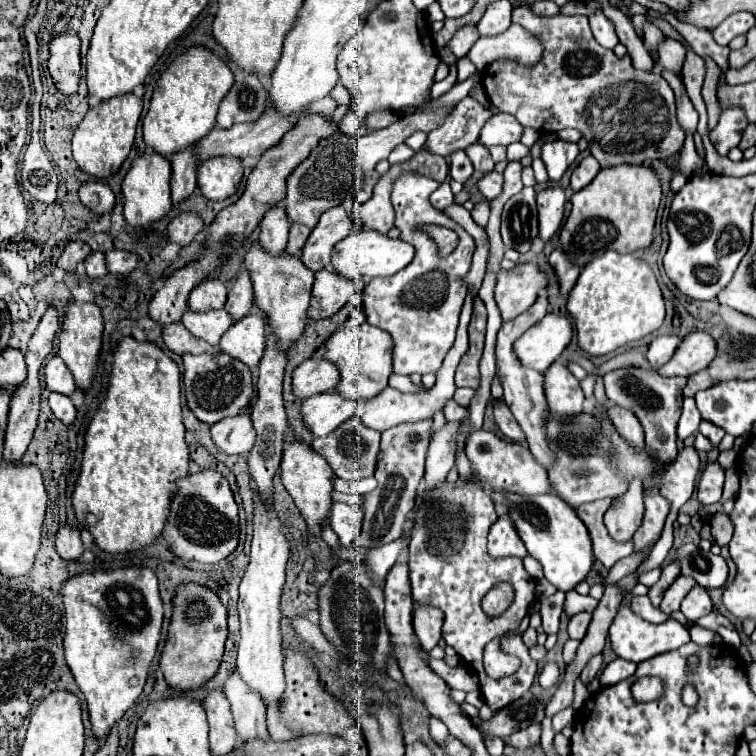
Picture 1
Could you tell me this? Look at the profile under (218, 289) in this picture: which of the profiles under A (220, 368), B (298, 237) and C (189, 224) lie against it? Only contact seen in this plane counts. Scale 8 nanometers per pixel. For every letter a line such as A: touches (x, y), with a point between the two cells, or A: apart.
A: apart
B: apart
C: apart

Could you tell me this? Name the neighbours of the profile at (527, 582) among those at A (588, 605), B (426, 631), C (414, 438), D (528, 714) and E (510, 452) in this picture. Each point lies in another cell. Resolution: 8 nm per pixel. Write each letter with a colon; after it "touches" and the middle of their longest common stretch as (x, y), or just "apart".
A: apart
B: touches (440, 609)
C: touches (413, 506)
D: touches (512, 702)
E: touches (481, 483)

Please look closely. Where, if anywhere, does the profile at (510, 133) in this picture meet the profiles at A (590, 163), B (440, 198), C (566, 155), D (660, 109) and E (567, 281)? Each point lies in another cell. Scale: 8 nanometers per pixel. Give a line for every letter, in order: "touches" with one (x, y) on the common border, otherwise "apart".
A: apart
B: apart
C: apart
D: touches (513, 116)
E: apart

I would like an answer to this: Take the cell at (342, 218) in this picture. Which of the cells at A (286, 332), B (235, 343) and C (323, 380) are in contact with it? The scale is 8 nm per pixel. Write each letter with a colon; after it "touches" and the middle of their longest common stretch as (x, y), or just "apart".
A: touches (306, 266)
B: apart
C: apart

